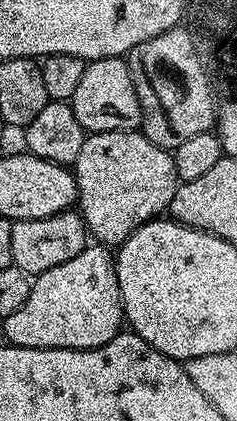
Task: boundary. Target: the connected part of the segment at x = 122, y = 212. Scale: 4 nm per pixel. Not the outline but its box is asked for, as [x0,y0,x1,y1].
[73,130,180,248]

